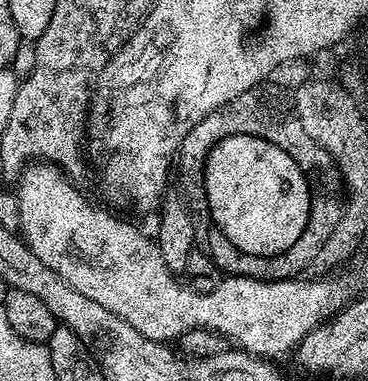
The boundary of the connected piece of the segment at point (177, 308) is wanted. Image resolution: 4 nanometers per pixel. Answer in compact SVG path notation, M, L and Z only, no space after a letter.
M38 160L23 170L16 182L22 241L52 268L52 272L64 276L76 292L88 296L88 300L96 300L96 304L108 308L108 312L120 316L120 320L128 320L128 324L132 324L140 336L148 336L148 340L170 344L189 330L214 330L225 334L237 349L274 360L279 357L277 354L286 354L289 350L291 353L305 334L333 318L351 301L352 294L342 290L334 276L299 276L285 280L226 276L220 288L202 294L164 264L164 256L160 256L158 243L151 235L149 238L132 223L106 210L97 210L66 178L69 178L67 171L53 162Z

